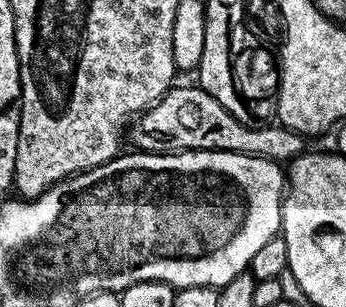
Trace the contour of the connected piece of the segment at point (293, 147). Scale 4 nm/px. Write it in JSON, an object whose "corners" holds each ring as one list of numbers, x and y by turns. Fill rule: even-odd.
{"corners":[[172,86,157,103,142,113,130,125,129,140,131,136,132,142,135,143,132,145,138,151,161,153,236,152,237,154,245,154,246,156,263,156,267,160,274,160,276,162,290,162,304,152,305,144,303,143,305,143,305,140,300,133,284,128,278,122,272,122,263,128,250,128,241,122,237,122,237,118,233,118,233,114,229,114,229,110,225,110,225,106,221,106,221,102,217,102,217,98,213,98,203,88,198,86,192,86,192,88,179,87]]}

